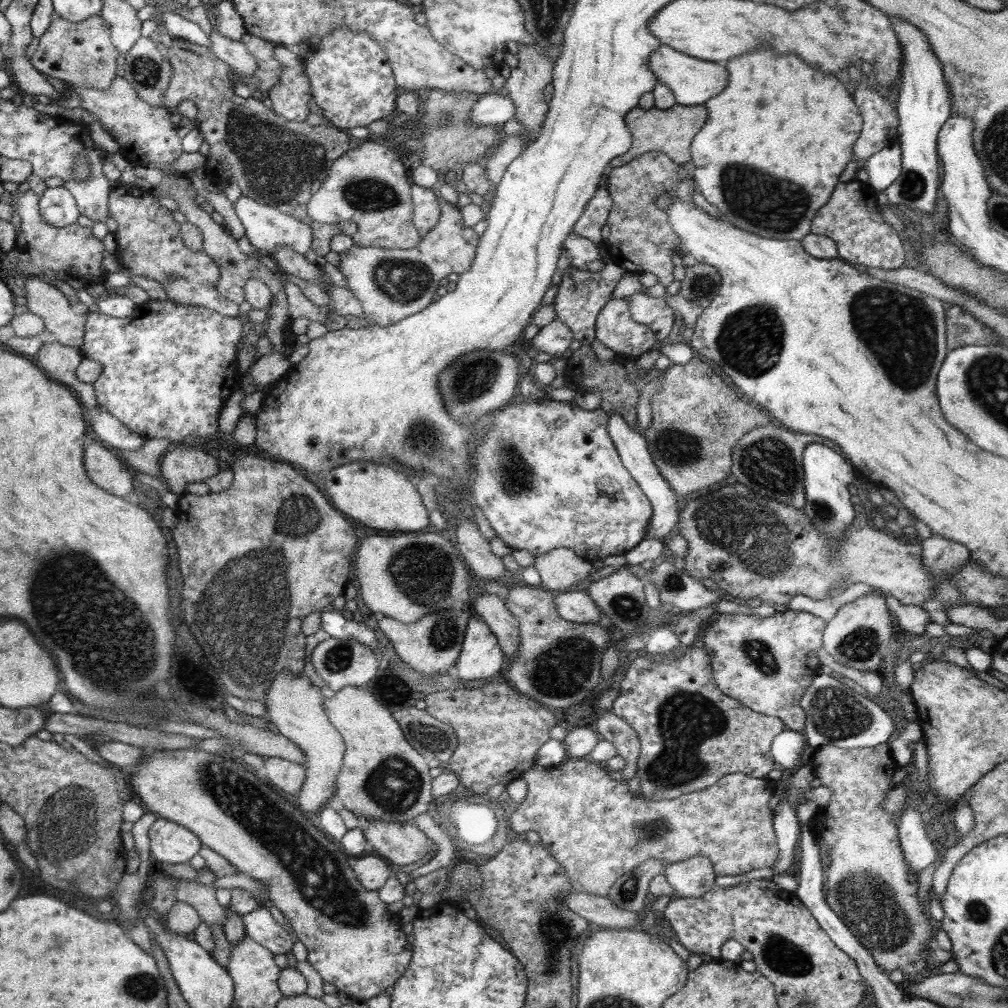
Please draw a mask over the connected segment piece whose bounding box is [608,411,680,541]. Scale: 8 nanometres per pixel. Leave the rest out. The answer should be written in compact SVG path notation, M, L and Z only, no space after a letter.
M614 411L608 414L608 436L614 444L618 452L618 457L622 462L626 471L636 480L638 486L642 489L642 492L648 497L650 504L652 505L652 518L650 518L650 526L654 530L654 536L656 539L663 541L674 535L676 524L678 524L679 512L677 504L677 496L674 494L674 490L670 488L670 484L666 483L664 476L660 476L656 466L652 463L650 452L648 452L648 444L646 444L646 438L644 433L638 428L638 426L630 426L626 423L626 419L620 415L620 413Z

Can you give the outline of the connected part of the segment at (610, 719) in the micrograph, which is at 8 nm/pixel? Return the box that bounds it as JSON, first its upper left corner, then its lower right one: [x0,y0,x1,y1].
[596,710,640,783]

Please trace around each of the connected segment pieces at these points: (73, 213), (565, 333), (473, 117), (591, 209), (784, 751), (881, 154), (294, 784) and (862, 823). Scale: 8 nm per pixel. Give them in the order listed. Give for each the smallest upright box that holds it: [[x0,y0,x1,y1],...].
[[39,187,80,228],[533,319,574,359],[469,90,516,126],[572,187,613,245],[771,728,806,773],[861,142,902,193],[264,757,306,796],[808,743,938,983]]

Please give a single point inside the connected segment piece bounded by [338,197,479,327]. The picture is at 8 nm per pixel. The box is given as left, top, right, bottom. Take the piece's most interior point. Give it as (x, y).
(391, 284)

